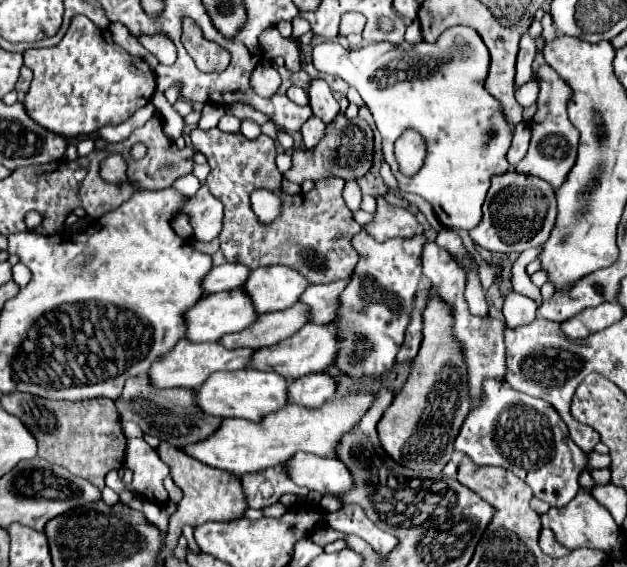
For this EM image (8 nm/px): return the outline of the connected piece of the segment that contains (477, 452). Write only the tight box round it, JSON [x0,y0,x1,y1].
[456,380,588,506]

